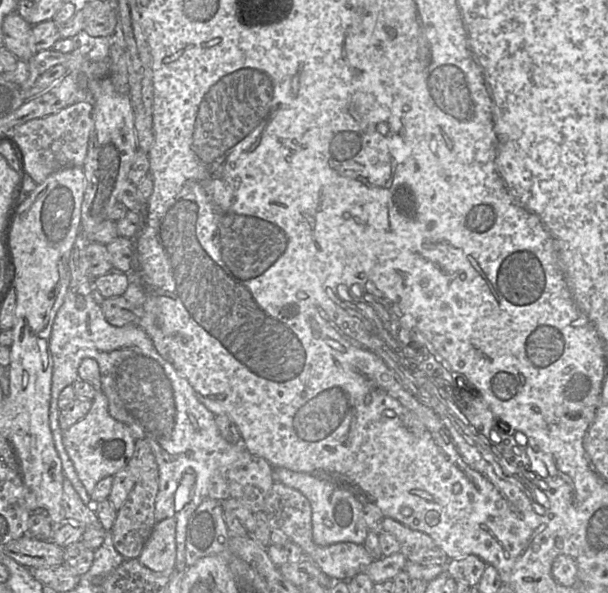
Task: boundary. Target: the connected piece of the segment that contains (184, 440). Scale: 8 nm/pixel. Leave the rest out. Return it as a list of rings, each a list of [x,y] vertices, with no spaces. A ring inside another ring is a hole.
[[[80,226],[80,233],[77,237],[77,240],[74,244],[74,247],[71,251],[70,256],[70,282],[67,294],[65,296],[64,303],[58,310],[55,320],[53,322],[50,336],[48,339],[48,347],[49,351],[52,356],[53,361],[53,373],[52,373],[52,399],[58,399],[61,391],[69,386],[72,385],[75,381],[79,380],[78,375],[78,368],[81,364],[82,360],[85,358],[91,358],[97,361],[100,370],[100,390],[108,399],[109,404],[109,412],[110,415],[115,418],[117,421],[120,421],[126,424],[130,429],[133,431],[137,439],[145,439],[148,441],[150,448],[155,456],[158,471],[159,471],[159,490],[155,500],[155,519],[157,522],[160,522],[164,519],[174,518],[176,520],[176,564],[177,568],[180,571],[186,571],[188,568],[185,561],[185,526],[186,520],[188,515],[200,504],[200,502],[205,498],[208,497],[208,485],[213,476],[214,472],[222,467],[226,466],[237,459],[244,456],[246,453],[249,453],[247,449],[242,444],[233,444],[225,440],[215,423],[215,414],[213,414],[210,410],[208,410],[196,397],[193,388],[189,384],[189,382],[181,376],[175,367],[165,360],[156,350],[151,338],[147,335],[147,333],[140,327],[135,325],[126,325],[122,327],[117,327],[109,324],[105,319],[100,305],[94,300],[92,297],[92,290],[93,290],[93,280],[95,278],[90,278],[88,273],[88,260],[85,254],[85,248],[87,243],[93,242],[89,241],[89,239],[82,236],[81,233],[81,226]]]

